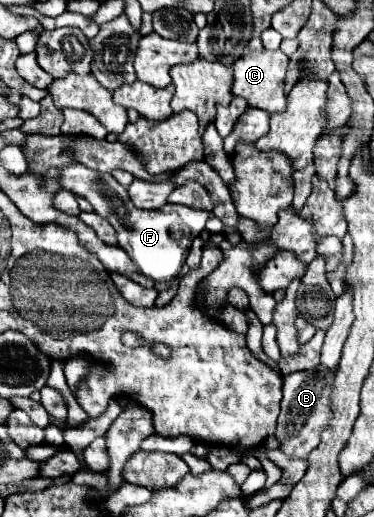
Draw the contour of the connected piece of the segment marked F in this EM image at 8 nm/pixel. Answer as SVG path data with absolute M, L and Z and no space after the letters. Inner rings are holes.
M73 163L61 169L61 187L73 191L79 197L85 197L93 205L95 213L115 225L119 247L131 257L137 271L153 281L171 283L181 273L191 241L205 229L205 223L213 217L211 211L195 211L193 207L177 203L167 203L157 211L141 211L133 207L127 191L111 175L89 171L87 167L81 167L81 163Z

